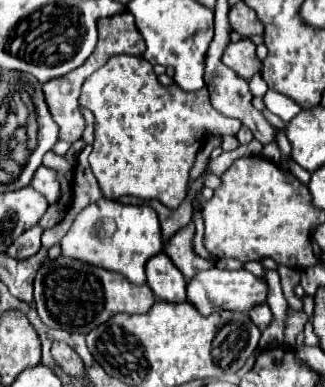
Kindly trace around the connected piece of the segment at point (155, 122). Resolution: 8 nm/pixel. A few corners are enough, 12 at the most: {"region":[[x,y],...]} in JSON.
{"region":[[143,56],[83,86],[105,198],[177,208],[205,134],[241,122]]}

